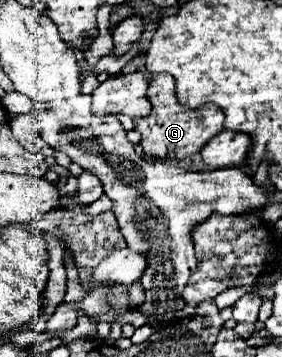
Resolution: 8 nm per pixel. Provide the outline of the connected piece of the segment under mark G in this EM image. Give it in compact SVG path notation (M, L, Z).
M160 73L150 81L150 87L146 91L148 101L152 103L152 113L148 117L134 119L134 129L142 135L142 149L146 155L158 157L158 159L186 159L194 153L200 153L200 149L224 129L224 113L208 103L200 109L186 109L178 103L176 91L174 91L174 79L168 73Z

